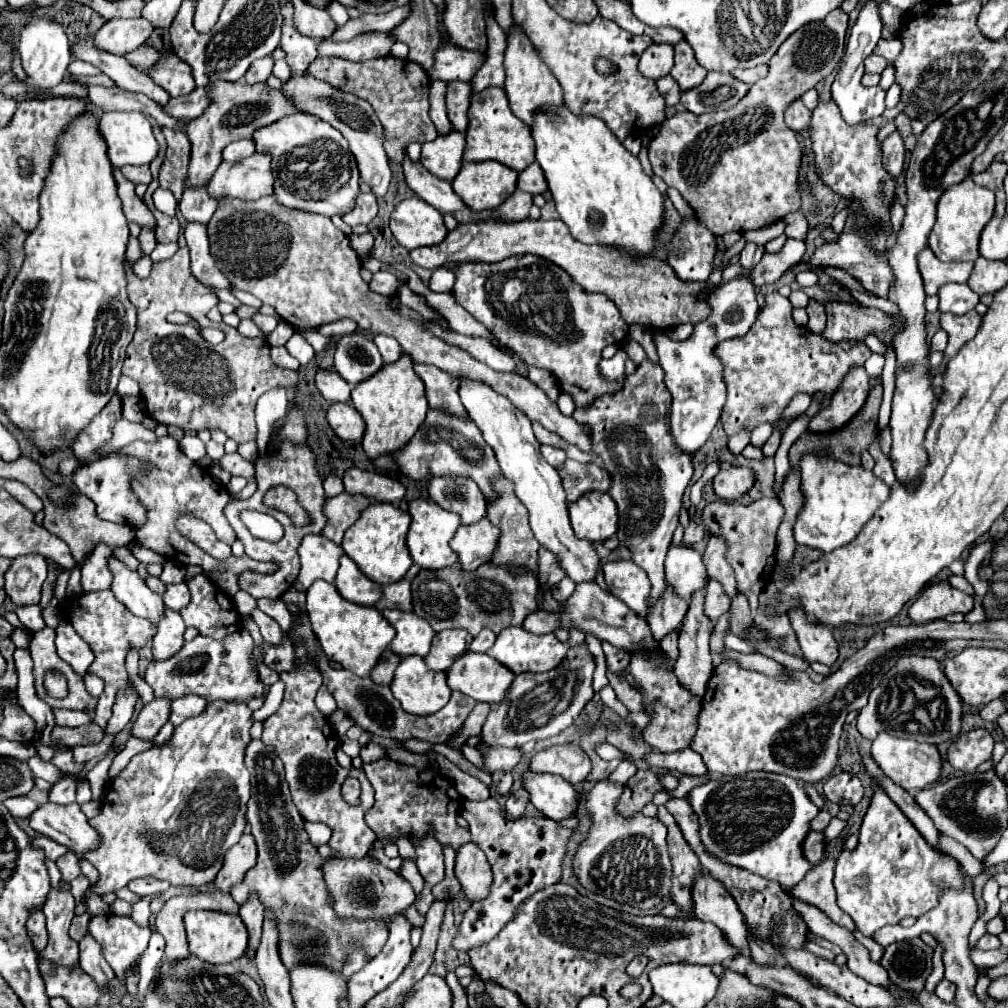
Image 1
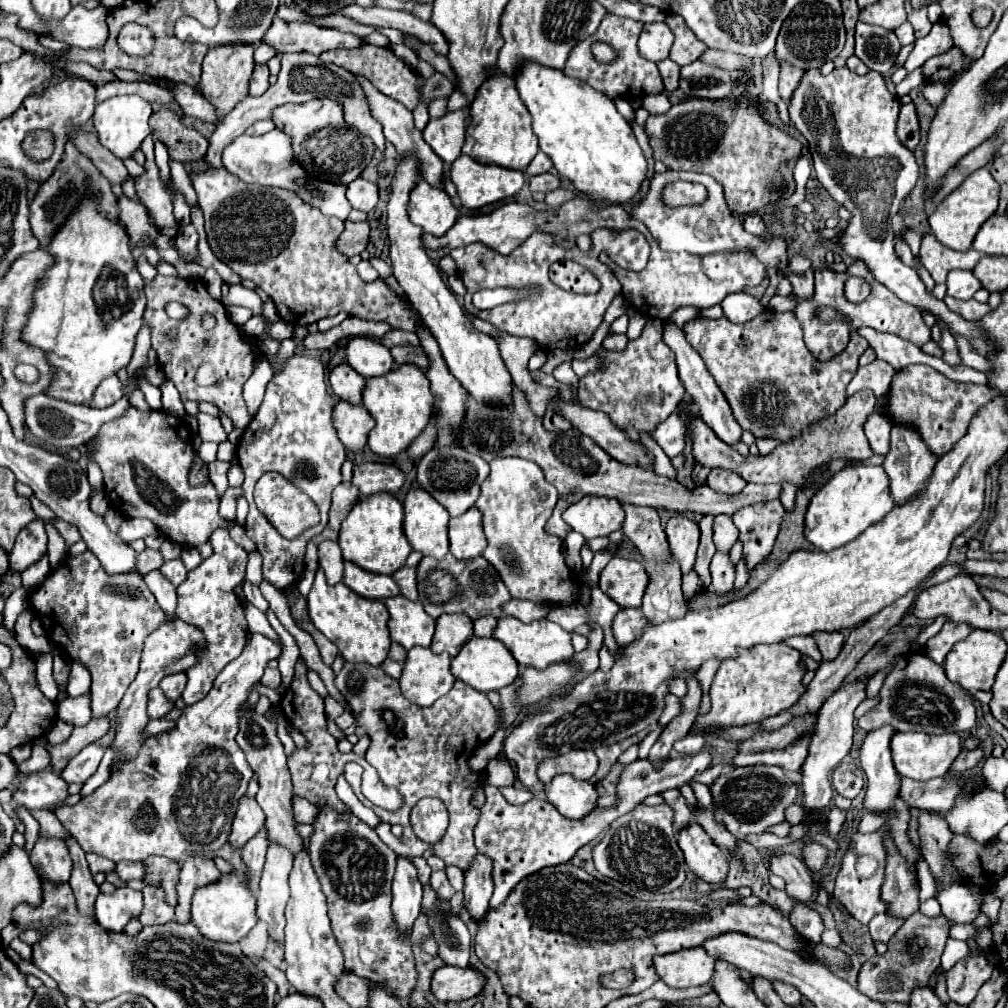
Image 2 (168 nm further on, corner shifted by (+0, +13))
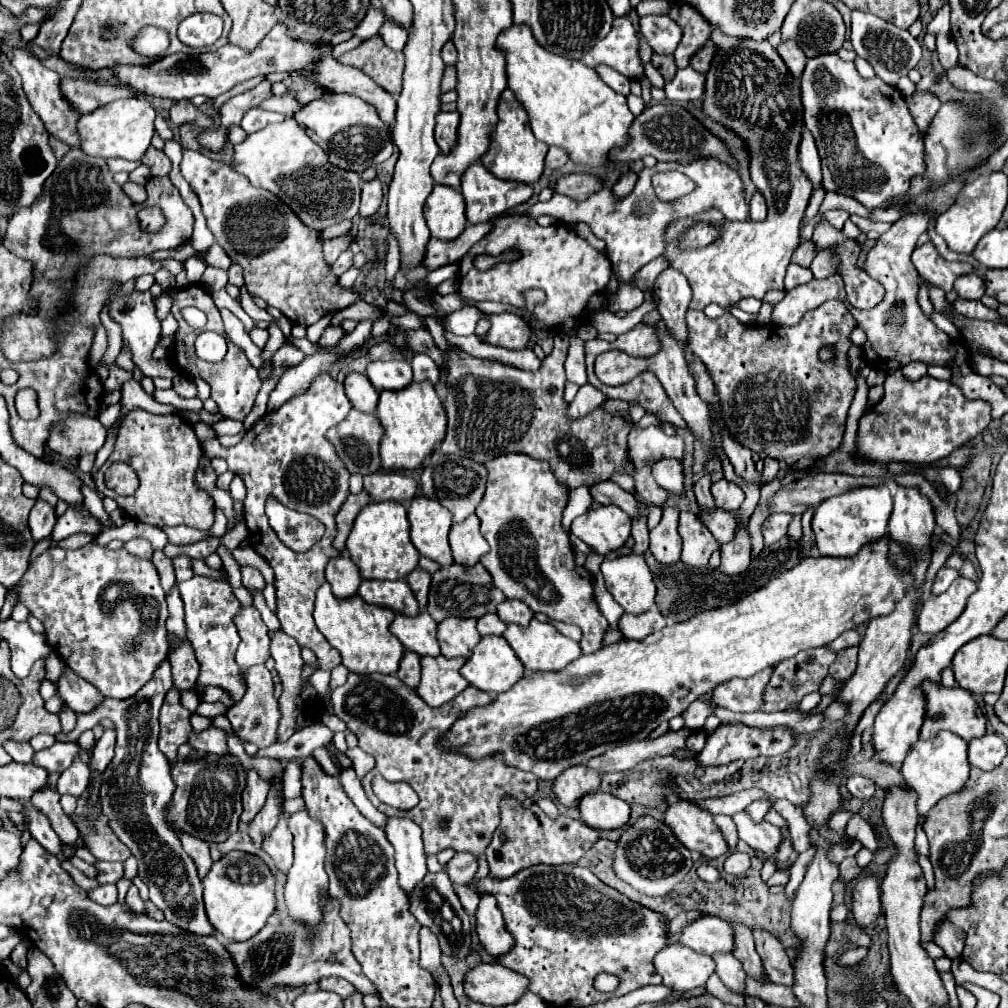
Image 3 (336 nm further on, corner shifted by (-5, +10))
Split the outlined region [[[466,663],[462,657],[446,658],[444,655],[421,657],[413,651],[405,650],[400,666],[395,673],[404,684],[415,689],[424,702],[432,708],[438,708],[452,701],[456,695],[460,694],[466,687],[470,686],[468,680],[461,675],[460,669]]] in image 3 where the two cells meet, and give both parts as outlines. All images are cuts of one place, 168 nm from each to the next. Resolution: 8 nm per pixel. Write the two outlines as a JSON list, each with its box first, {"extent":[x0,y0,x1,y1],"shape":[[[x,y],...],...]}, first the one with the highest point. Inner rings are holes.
[{"extent":[395,650,421,689],"shape":[[[405,650],[399,669],[395,674],[408,687],[416,689],[421,681],[421,655]]]},{"extent":[415,654,470,708],"shape":[[[441,654],[421,657],[421,681],[415,691],[432,708],[452,701],[470,686],[460,673],[464,663],[466,659],[462,657],[446,658]]]}]

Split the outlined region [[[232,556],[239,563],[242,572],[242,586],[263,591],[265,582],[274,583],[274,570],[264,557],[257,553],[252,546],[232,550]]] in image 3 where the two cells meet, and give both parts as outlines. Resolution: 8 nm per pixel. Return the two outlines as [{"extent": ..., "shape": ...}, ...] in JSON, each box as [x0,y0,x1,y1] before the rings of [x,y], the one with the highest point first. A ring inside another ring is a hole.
[{"extent":[231,546,274,583],"shape":[[[239,546],[232,550],[231,553],[236,562],[241,566],[251,566],[258,569],[258,571],[262,573],[265,582],[274,583],[274,570],[272,570],[264,557],[262,557],[260,553],[257,553],[252,546],[243,548],[240,548]]]},{"extent":[239,566,265,591],"shape":[[[240,566],[239,569],[242,572],[241,581],[244,588],[253,588],[255,590],[263,591],[265,579],[258,569],[251,566]]]}]

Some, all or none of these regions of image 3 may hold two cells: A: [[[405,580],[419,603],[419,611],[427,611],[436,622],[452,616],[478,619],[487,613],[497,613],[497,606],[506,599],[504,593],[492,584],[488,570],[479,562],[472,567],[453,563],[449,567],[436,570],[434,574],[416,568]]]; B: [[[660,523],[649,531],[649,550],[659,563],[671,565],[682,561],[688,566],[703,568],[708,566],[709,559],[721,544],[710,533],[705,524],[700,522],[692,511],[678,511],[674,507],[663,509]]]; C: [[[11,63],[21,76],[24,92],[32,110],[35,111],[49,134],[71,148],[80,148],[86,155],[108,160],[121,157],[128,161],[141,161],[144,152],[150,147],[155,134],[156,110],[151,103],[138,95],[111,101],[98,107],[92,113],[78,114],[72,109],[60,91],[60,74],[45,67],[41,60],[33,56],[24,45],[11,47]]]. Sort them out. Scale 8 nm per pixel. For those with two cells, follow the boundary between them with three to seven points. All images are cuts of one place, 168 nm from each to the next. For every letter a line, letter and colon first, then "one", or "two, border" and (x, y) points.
A: two, border (432, 574), (428, 588), (427, 610)
B: two, border (681, 512), (678, 515), (677, 524), (677, 532), (681, 539), (679, 555), (681, 560)
C: two, border (81, 115), (75, 122), (79, 147)

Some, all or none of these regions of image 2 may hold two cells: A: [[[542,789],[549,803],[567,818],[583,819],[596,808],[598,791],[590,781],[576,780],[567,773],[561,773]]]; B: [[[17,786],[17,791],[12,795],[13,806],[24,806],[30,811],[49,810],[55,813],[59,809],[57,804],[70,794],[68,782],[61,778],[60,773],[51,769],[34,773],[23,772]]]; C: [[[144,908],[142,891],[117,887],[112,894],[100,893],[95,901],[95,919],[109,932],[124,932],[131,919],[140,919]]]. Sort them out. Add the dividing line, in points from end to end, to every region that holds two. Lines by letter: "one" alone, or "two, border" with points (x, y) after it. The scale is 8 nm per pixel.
A: one
B: one
C: one

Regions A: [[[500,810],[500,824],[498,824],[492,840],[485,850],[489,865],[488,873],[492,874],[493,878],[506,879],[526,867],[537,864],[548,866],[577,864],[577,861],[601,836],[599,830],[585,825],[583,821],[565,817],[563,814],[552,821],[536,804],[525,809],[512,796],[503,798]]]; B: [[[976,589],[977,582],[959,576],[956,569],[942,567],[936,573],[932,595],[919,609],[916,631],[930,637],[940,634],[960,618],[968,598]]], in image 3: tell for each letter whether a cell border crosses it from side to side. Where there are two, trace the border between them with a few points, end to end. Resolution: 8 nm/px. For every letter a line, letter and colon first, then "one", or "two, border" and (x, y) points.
A: one
B: two, border (959, 576), (943, 592), (932, 595)

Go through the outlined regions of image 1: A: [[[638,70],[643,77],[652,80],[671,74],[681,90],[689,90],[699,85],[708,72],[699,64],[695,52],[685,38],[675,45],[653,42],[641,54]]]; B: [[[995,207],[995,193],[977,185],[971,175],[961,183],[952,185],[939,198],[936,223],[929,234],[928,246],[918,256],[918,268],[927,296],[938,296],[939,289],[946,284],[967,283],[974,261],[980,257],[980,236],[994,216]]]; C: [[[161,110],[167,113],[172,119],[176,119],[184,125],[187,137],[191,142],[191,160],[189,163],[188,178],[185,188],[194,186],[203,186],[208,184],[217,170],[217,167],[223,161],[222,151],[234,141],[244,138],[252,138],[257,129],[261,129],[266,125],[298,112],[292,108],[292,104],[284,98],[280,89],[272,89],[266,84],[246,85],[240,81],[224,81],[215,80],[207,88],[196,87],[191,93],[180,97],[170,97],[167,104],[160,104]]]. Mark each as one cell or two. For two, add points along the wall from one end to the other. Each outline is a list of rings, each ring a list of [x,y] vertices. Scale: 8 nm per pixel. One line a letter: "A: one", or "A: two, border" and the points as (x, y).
A: two, border (674, 45), (673, 63), (670, 73)
B: two, border (927, 246), (943, 261), (973, 262)
C: two, border (206, 88), (207, 103), (205, 108), (196, 117), (184, 123)

